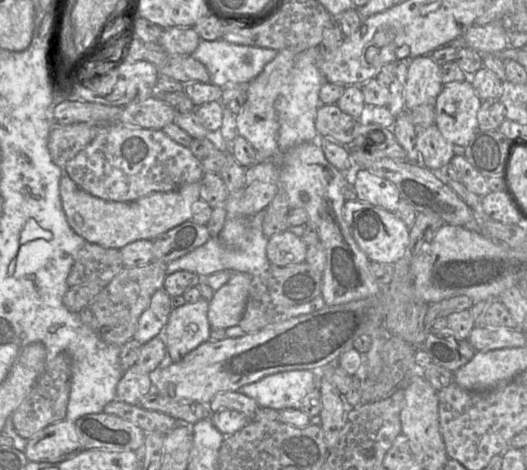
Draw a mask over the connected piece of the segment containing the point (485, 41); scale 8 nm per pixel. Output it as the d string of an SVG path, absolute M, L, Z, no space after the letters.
M494 20L486 25L470 26L462 35L470 47L481 54L499 52L510 48L502 22Z

